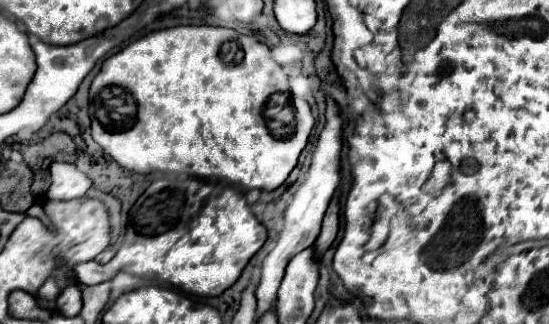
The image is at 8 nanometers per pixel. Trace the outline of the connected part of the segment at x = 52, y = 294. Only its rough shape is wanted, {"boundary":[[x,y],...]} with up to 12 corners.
{"boundary":[[47,278],[39,294],[47,300],[55,300],[59,290],[55,278]]}

